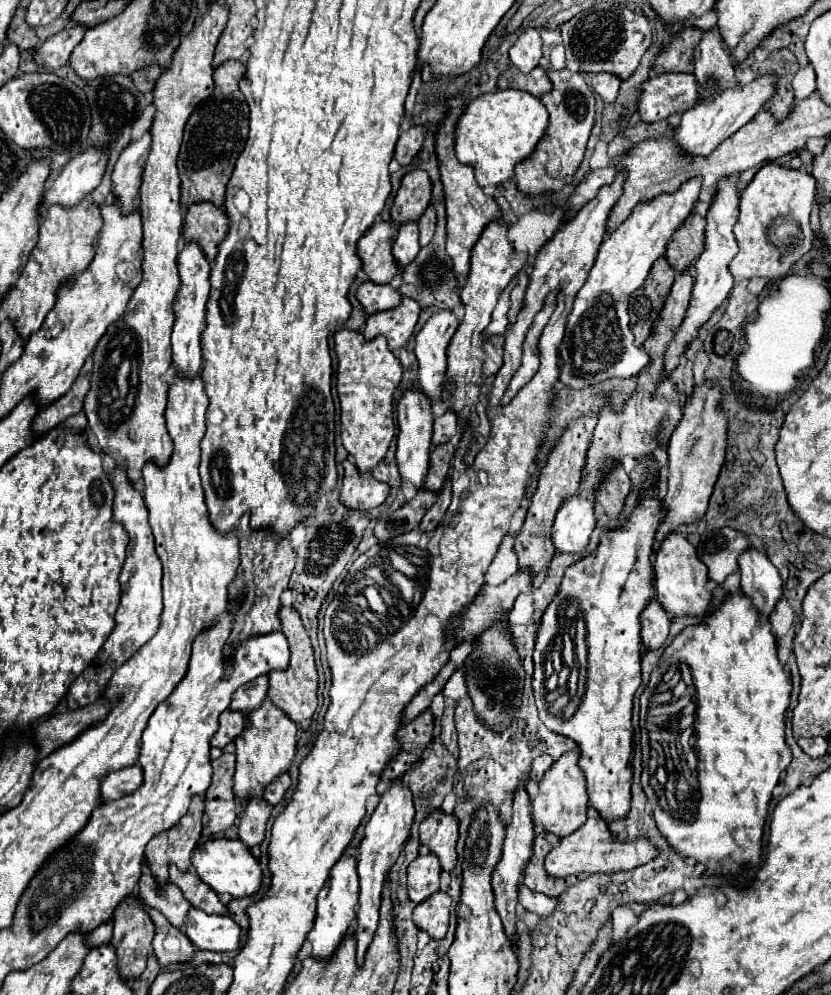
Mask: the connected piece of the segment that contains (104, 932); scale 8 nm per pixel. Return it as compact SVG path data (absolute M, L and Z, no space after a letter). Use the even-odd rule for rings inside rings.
M102 923L102 927L94 929L90 935L86 935L85 943L90 948L106 943L112 939L112 923Z

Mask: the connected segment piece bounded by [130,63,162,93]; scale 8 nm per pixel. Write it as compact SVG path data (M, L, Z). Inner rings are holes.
M154 63L154 65L150 65L150 67L144 67L144 69L134 71L130 77L132 77L134 85L138 87L138 91L150 93L150 91L154 89L154 83L156 83L156 79L158 79L160 73L162 73L162 69Z

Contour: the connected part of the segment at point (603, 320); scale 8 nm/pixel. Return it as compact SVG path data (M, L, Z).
M690 179L672 195L658 195L650 203L640 203L630 219L622 223L610 237L600 245L598 257L584 287L578 291L572 311L568 315L566 333L558 347L560 355L560 377L570 389L586 389L598 385L610 377L634 377L650 361L642 347L634 345L628 317L628 297L642 287L654 261L664 255L666 243L674 231L686 221L692 205L698 201L700 179Z

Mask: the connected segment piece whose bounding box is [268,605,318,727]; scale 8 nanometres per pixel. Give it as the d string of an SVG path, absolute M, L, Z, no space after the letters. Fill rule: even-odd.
M280 607L278 611L278 617L280 617L280 631L286 635L288 643L290 643L290 663L288 663L288 669L284 671L270 671L268 673L268 681L270 681L270 687L268 687L268 697L294 721L298 723L300 727L308 727L310 725L310 719L316 711L316 705L318 705L318 699L316 699L316 689L318 689L318 673L316 673L316 665L314 665L314 655L312 655L312 645L310 645L310 639L308 639L308 633L306 629L302 627L302 621L300 621L300 615L294 607Z

